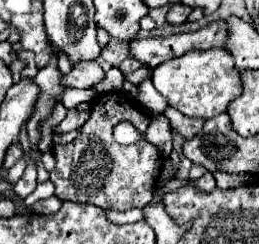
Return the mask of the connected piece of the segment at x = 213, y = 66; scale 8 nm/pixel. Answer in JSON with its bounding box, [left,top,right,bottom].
[152,49,242,119]

